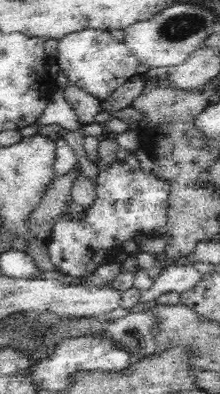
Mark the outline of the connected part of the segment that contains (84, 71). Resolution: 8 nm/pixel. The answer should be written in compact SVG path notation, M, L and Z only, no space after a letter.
M86 29L67 34L58 40L56 58L70 84L100 100L105 100L116 88L129 82L138 68L138 61L130 57L122 43L110 32L102 30Z

